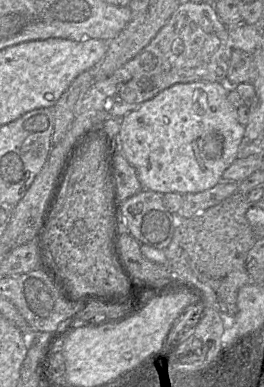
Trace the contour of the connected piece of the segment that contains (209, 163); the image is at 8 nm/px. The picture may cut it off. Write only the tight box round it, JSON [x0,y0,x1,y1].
[115,82,245,195]

